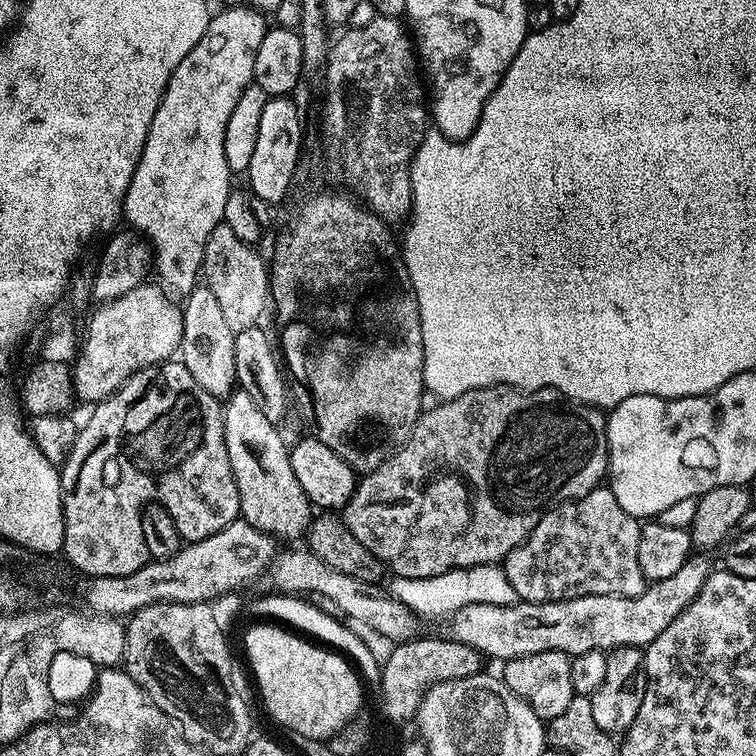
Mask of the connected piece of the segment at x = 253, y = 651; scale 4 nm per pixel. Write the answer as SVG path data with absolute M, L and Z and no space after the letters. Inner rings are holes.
M260 622L256 625L257 628L250 629L244 636L244 652L252 667L251 679L256 679L256 684L260 687L265 710L272 715L273 722L281 724L288 734L302 734L304 738L328 742L351 722L365 703L364 692L360 689L362 680L357 669L340 652L317 646L311 639L295 631L285 630L272 622Z

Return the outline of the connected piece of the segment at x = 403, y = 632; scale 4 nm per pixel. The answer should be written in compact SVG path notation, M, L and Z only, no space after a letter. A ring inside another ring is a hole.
M300 546L300 548L292 548L289 552L277 551L269 564L268 569L262 576L262 583L268 588L269 593L283 593L283 594L309 594L321 593L324 597L329 597L331 600L338 602L341 606L343 615L349 621L357 620L360 624L365 624L368 628L373 628L380 636L385 636L391 642L403 642L405 640L413 639L414 633L418 623L417 617L410 611L408 607L402 602L398 602L391 596L383 587L377 584L367 584L358 578L350 578L348 574L342 574L338 570L334 570L330 566L326 566L326 562L322 562L322 558L318 558L314 553L308 551L307 547Z

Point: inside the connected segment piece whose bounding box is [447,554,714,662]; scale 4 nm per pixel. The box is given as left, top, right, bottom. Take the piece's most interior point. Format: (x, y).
(575, 626)

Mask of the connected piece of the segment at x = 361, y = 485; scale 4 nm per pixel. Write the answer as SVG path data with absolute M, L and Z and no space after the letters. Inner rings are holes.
M495 384L470 390L453 400L445 400L421 411L418 422L410 434L410 438L393 456L382 462L373 472L359 477L351 502L342 510L344 525L390 569L393 577L430 578L438 574L446 574L455 568L469 568L483 564L500 564L528 536L534 523L531 512L540 514L549 506L565 500L577 500L579 496L590 494L590 490L601 487L608 471L608 418L601 409L591 408L588 404L580 404L577 400L569 400L553 388L534 388L521 390L510 388L506 384Z

